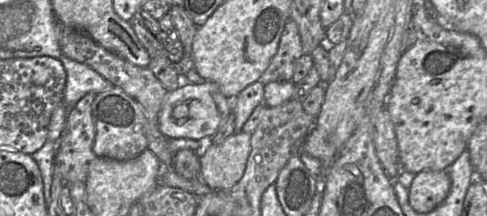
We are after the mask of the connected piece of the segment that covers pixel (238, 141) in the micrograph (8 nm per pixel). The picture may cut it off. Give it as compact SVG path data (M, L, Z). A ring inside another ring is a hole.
M236 132L201 153L201 179L212 190L228 189L244 175L251 152L251 135Z

